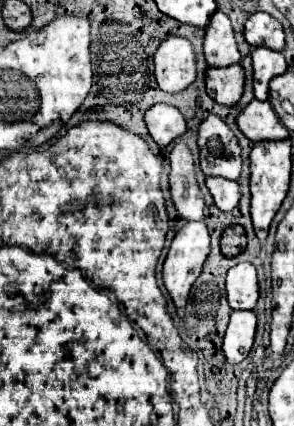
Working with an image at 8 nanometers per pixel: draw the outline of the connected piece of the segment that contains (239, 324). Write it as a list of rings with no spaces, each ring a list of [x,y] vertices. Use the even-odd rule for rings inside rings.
[[[232,311],[230,323],[224,335],[224,357],[228,363],[240,363],[252,349],[256,333],[256,313],[254,311]]]

